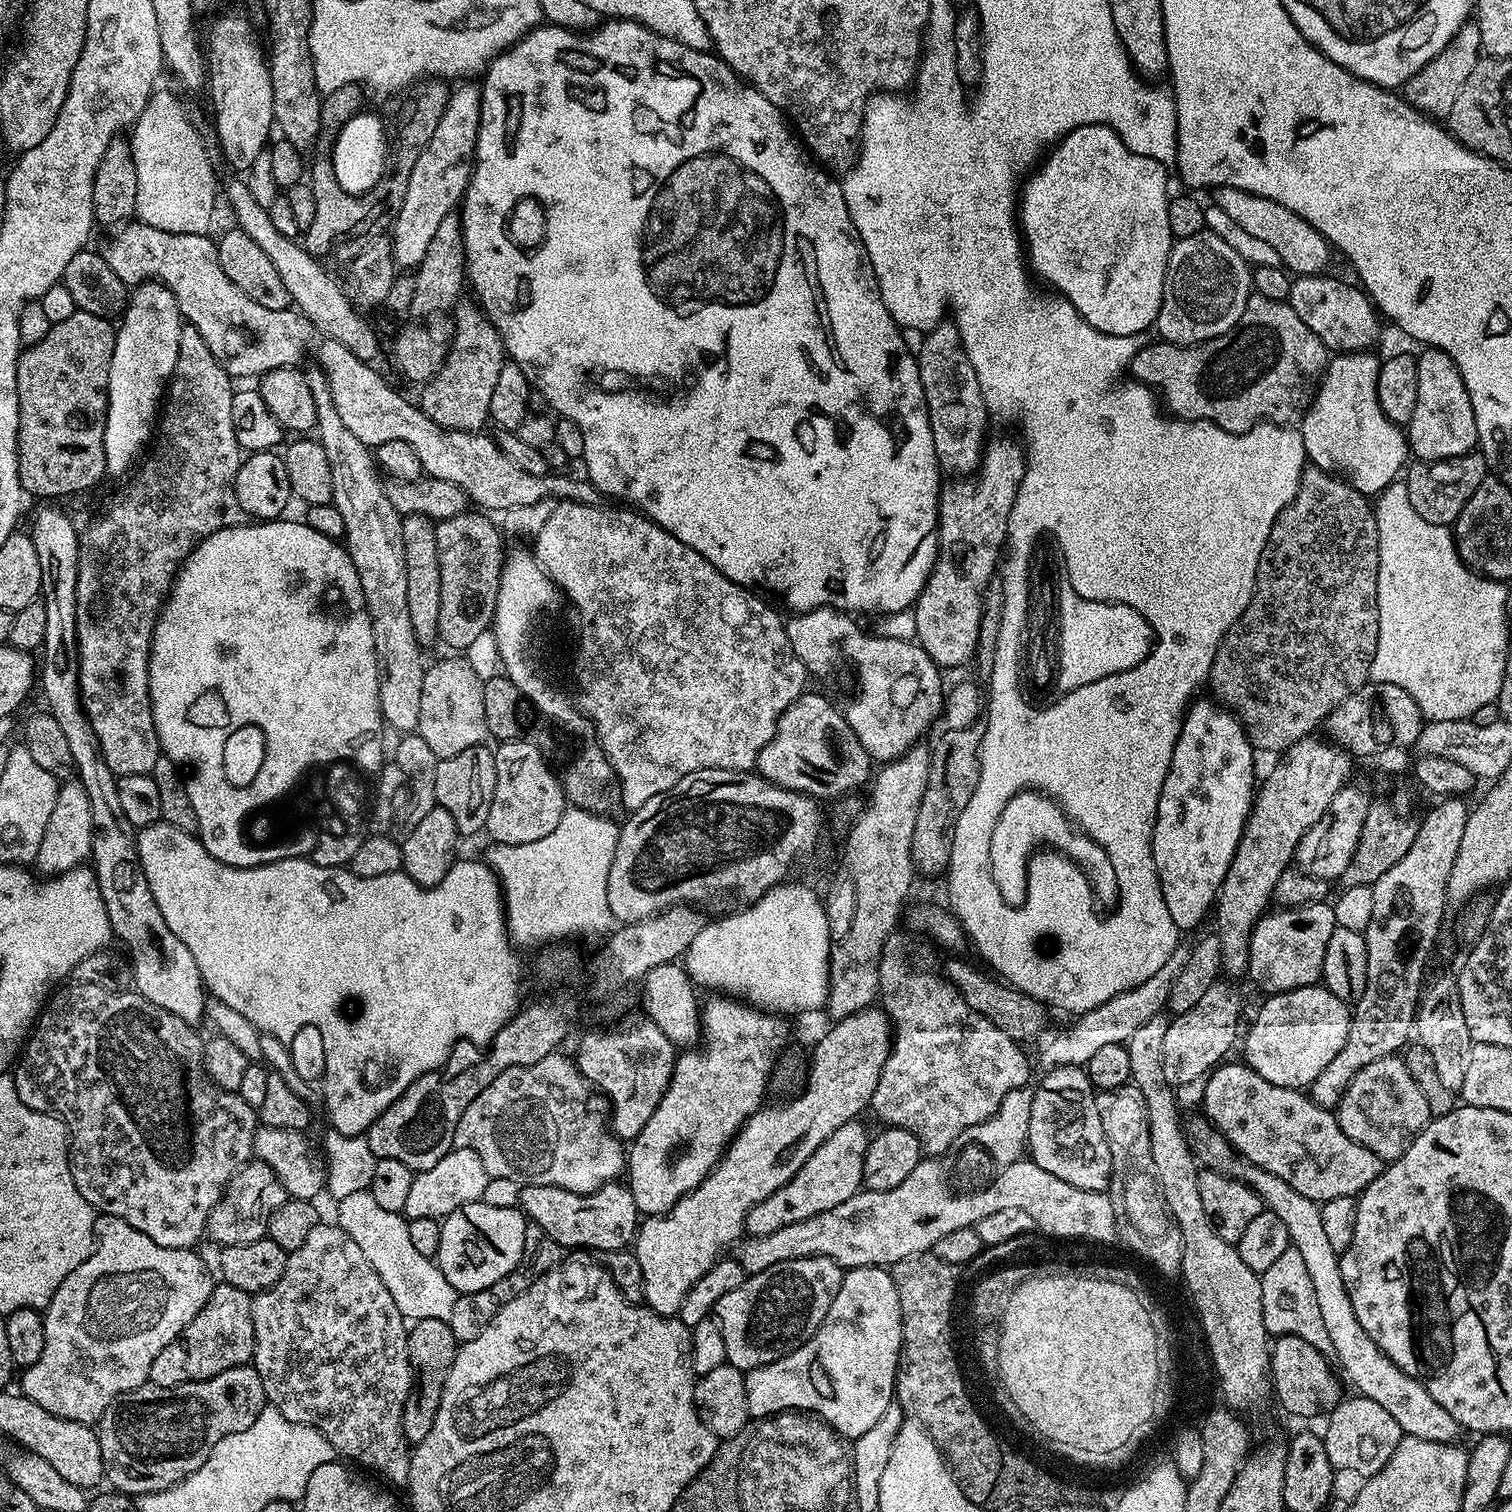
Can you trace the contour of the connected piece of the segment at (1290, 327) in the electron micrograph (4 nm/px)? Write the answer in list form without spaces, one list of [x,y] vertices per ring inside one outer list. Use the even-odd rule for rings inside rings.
[[[1255,294],[1248,297],[1242,318],[1218,338],[1191,346],[1155,343],[1145,343],[1134,354],[1131,379],[1159,393],[1173,417],[1211,420],[1227,432],[1247,432],[1261,422],[1299,425],[1330,359],[1330,349],[1288,303]]]

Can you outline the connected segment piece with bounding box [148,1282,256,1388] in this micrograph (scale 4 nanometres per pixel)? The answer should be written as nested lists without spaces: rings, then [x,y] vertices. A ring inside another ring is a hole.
[[[220,1282],[215,1285],[210,1298],[198,1314],[185,1328],[162,1350],[158,1350],[158,1358],[150,1366],[148,1375],[151,1383],[158,1386],[182,1386],[186,1382],[198,1382],[214,1378],[214,1374],[222,1374],[222,1370],[230,1370],[239,1364],[247,1364],[253,1359],[256,1351],[256,1339],[254,1338],[254,1318],[252,1317],[252,1296],[249,1293],[238,1290],[238,1286]]]

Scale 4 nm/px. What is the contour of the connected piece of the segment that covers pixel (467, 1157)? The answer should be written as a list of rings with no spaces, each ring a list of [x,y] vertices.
[[[453,1147],[452,1151],[438,1158],[438,1162],[430,1166],[430,1170],[413,1175],[403,1215],[408,1220],[416,1218],[440,1220],[449,1216],[454,1210],[481,1199],[488,1180],[489,1174],[486,1166],[482,1166],[482,1158],[478,1158],[474,1150]]]

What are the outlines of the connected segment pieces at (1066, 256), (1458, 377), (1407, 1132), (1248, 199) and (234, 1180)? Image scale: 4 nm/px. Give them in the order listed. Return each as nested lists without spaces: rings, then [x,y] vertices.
[[[1087,124],[1078,126],[1072,132],[1067,132],[1055,147],[1039,161],[1038,167],[1027,177],[1029,180],[1023,181],[1022,191],[1018,196],[1018,228],[1022,233],[1023,243],[1026,245],[1026,260],[1031,271],[1037,277],[1040,275],[1049,284],[1049,286],[1047,285],[1049,289],[1055,290],[1064,299],[1069,300],[1074,306],[1074,310],[1078,310],[1078,314],[1082,314],[1082,318],[1086,322],[1090,322],[1090,326],[1094,326],[1106,334],[1140,336],[1147,328],[1151,329],[1158,318],[1158,310],[1162,306],[1168,259],[1174,243],[1168,213],[1170,199],[1168,172],[1169,169],[1166,165],[1155,160],[1153,156],[1134,154],[1134,150],[1127,148],[1122,142],[1122,138],[1118,138],[1118,134],[1104,124]]]
[[[1425,347],[1416,356],[1418,366],[1418,402],[1414,405],[1414,418],[1406,426],[1411,455],[1417,461],[1445,460],[1473,451],[1478,444],[1478,426],[1474,422],[1474,406],[1466,394],[1466,382],[1450,358],[1437,348]]]
[[[1399,1055],[1383,1056],[1370,1062],[1370,1066],[1362,1066],[1346,1086],[1334,1111],[1346,1138],[1354,1138],[1358,1146],[1374,1150],[1374,1154],[1385,1162],[1406,1154],[1414,1138],[1433,1119],[1422,1090],[1418,1090],[1418,1082],[1414,1082],[1410,1070],[1406,1070],[1406,1062]]]
[[[1217,188],[1214,196],[1215,207],[1221,208],[1231,220],[1238,222],[1242,230],[1247,230],[1254,234],[1254,238],[1262,238],[1262,242],[1267,242],[1289,273],[1296,276],[1318,276],[1327,269],[1324,267],[1328,264],[1328,252],[1330,253],[1328,241],[1322,234],[1318,234],[1318,230],[1314,230],[1314,226],[1310,226],[1310,222],[1298,218],[1298,214],[1286,210],[1286,206],[1278,206],[1278,202],[1270,202],[1270,198],[1233,188]]]
[[[253,1159],[234,1173],[220,1200],[210,1210],[207,1239],[212,1239],[216,1246],[245,1244],[265,1239],[268,1235],[267,1224],[270,1222],[270,1216],[274,1210],[282,1206],[285,1199],[284,1187],[278,1182],[274,1170],[270,1170],[266,1162]]]

